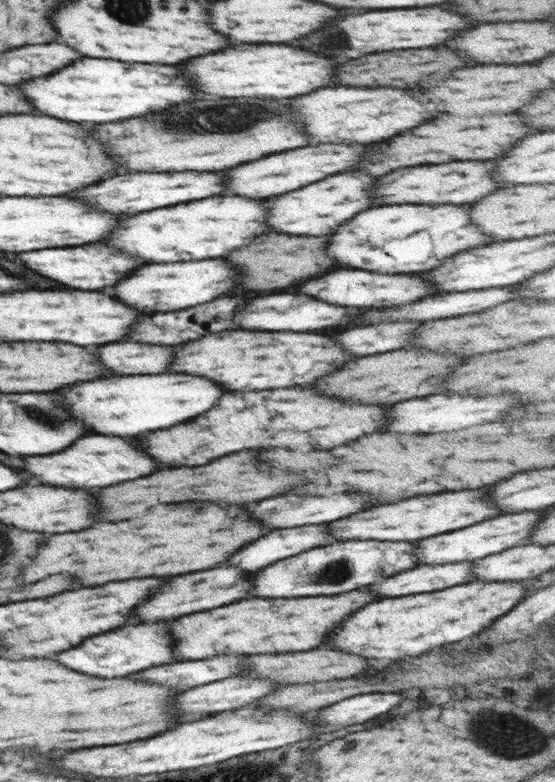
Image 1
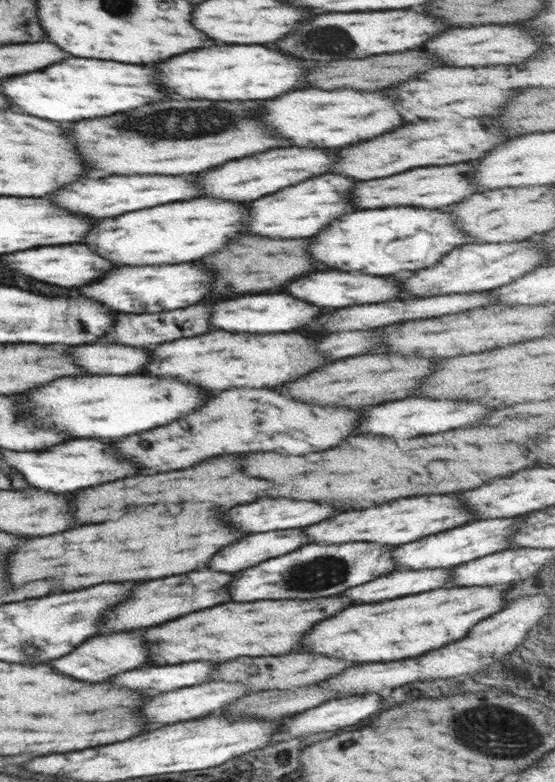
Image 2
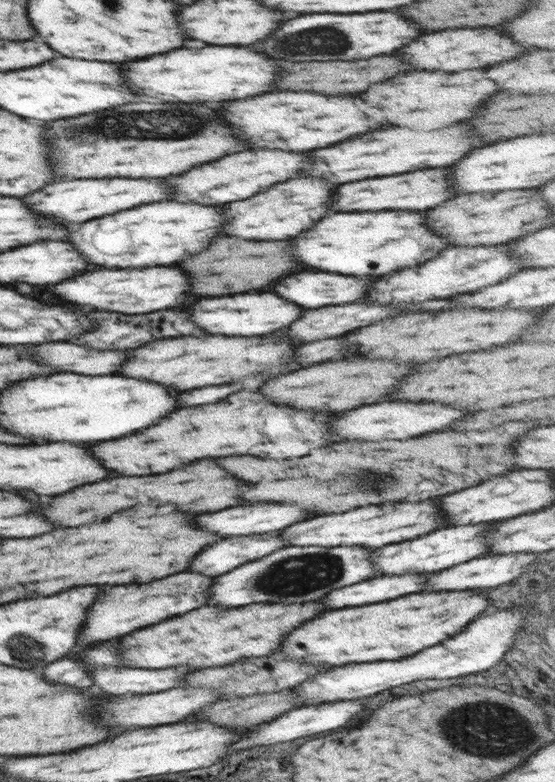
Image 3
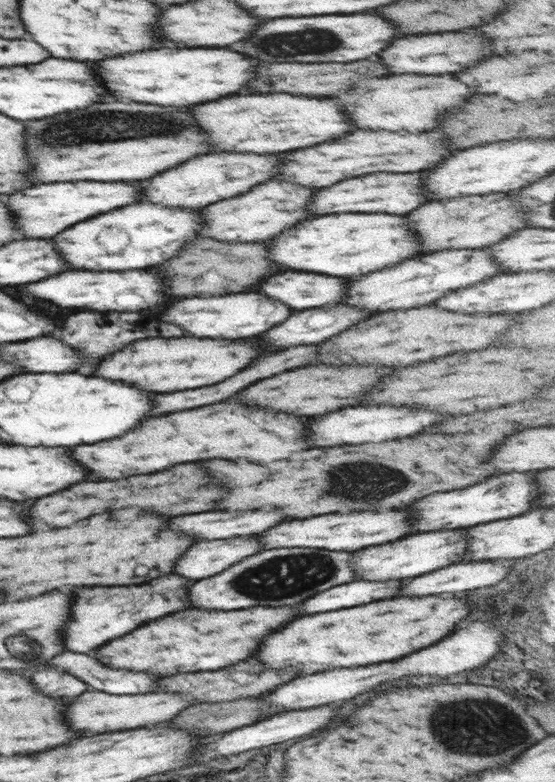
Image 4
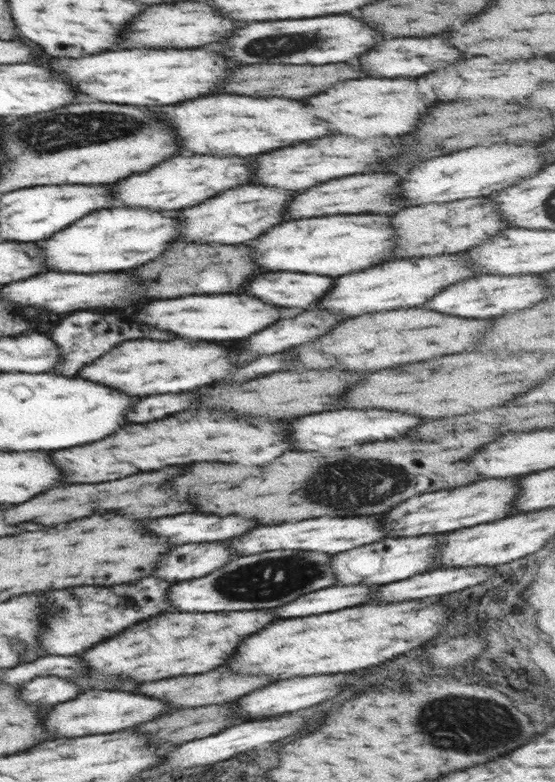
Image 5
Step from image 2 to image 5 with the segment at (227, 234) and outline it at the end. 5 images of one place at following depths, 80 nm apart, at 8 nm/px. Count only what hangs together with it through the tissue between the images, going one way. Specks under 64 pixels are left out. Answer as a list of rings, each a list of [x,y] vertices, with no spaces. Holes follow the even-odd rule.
[[[110,208],[110,210],[96,210],[80,220],[70,224],[66,230],[60,230],[58,236],[42,242],[42,256],[48,270],[56,272],[76,272],[76,274],[96,274],[96,272],[118,272],[128,270],[140,264],[154,260],[160,252],[166,250],[170,242],[174,242],[178,222],[174,218],[166,218],[160,212],[148,210],[130,210],[130,208]]]

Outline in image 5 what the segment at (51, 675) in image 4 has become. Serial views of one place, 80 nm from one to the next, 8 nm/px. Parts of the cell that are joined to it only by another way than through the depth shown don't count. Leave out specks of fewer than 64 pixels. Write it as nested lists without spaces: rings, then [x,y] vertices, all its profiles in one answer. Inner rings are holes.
[[[42,676],[26,682],[20,688],[20,698],[28,704],[36,704],[44,710],[58,702],[66,702],[76,698],[76,686],[58,676]]]

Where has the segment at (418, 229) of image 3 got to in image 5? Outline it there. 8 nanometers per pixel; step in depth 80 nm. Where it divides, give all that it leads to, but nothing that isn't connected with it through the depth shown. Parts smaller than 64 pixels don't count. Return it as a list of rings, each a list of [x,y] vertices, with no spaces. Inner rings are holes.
[[[352,214],[352,216],[324,216],[324,218],[306,218],[292,220],[280,226],[274,226],[254,242],[250,242],[252,258],[264,270],[286,270],[286,272],[306,272],[306,274],[326,274],[326,276],[342,276],[348,272],[366,270],[384,262],[386,254],[394,248],[394,232],[390,228],[390,218],[382,214]]]

